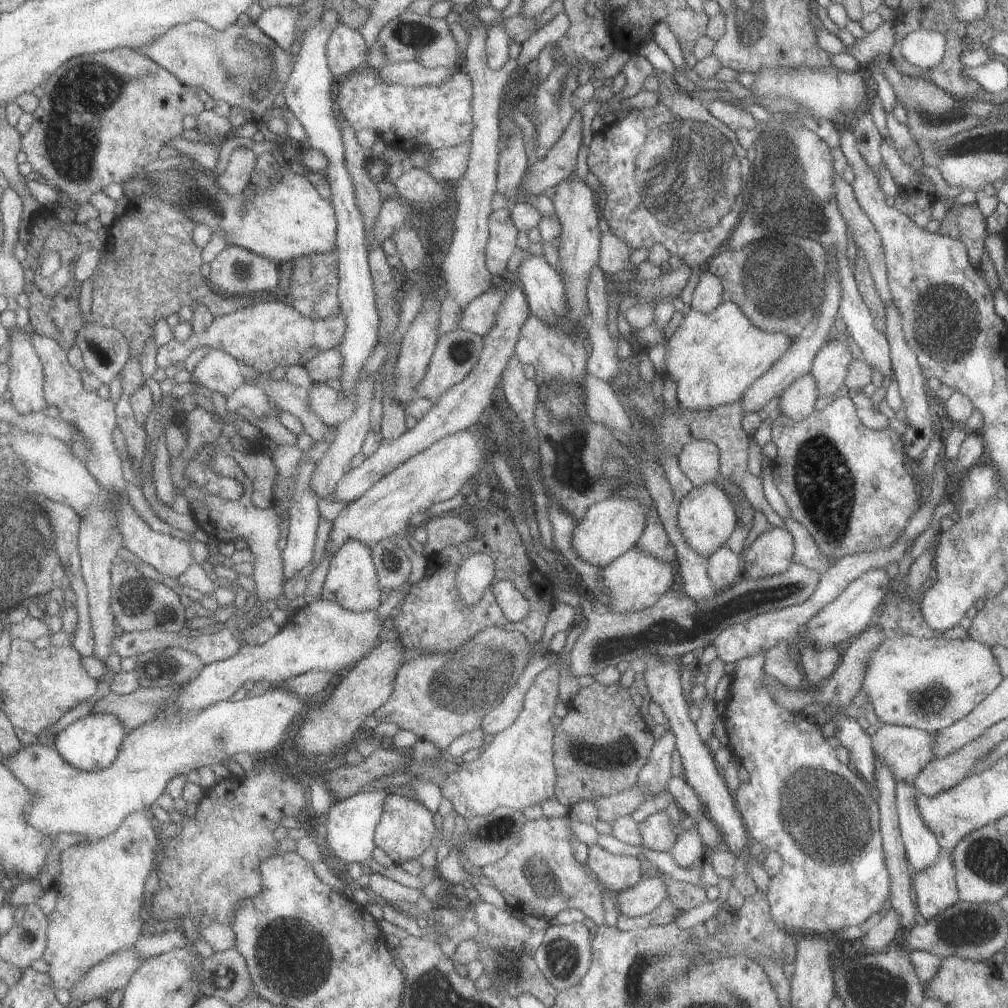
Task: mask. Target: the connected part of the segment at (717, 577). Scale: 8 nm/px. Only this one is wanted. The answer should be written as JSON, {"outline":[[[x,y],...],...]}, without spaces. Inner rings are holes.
{"outline":[[[726,545],[707,558],[707,574],[715,590],[730,588],[743,574],[741,555],[734,553]]]}

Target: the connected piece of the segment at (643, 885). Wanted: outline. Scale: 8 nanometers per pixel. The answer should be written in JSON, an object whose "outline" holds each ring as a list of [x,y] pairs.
{"outline":[[[667,876],[643,877],[635,886],[616,894],[609,905],[618,906],[619,915],[640,917],[649,914],[668,899]]]}

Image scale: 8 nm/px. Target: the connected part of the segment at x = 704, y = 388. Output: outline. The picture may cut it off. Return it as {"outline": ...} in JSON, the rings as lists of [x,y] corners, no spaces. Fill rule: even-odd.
{"outline":[[[723,301],[708,313],[691,308],[678,330],[664,342],[668,350],[664,371],[676,382],[679,406],[686,410],[709,410],[741,399],[748,386],[770,370],[792,341],[784,332],[768,332],[750,324],[734,302]]]}

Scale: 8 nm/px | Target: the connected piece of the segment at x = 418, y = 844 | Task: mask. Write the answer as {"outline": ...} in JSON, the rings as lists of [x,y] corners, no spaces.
{"outline":[[[389,794],[386,800],[387,812],[384,812],[376,834],[376,844],[393,862],[402,865],[409,860],[420,858],[428,848],[432,847],[432,840],[440,836],[436,828],[436,816],[418,798],[416,800],[398,794]]]}

